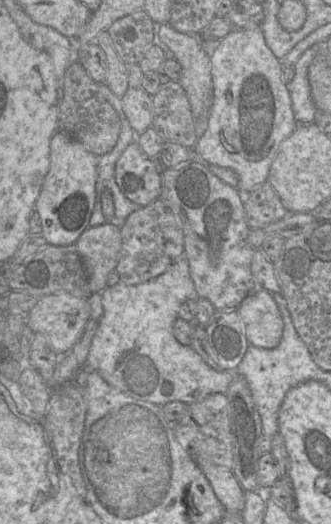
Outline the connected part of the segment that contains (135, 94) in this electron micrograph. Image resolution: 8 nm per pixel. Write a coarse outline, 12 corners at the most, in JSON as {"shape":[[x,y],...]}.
{"shape":[[128,87],[121,100],[136,133],[152,125],[153,97]]}

